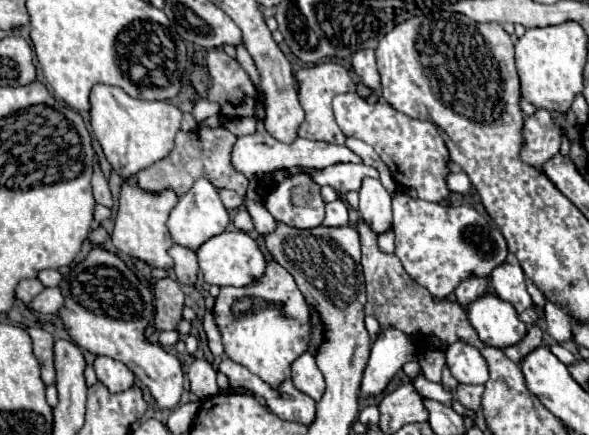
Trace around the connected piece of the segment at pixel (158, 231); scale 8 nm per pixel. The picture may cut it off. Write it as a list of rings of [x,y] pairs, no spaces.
[[[122,184],[122,194],[120,194],[120,206],[118,206],[118,214],[116,214],[116,226],[112,232],[112,242],[114,246],[128,254],[134,256],[138,260],[144,260],[146,264],[154,266],[154,268],[172,268],[172,260],[168,256],[168,250],[172,248],[172,238],[170,232],[166,228],[166,220],[170,210],[174,208],[174,204],[178,202],[178,196],[172,190],[164,190],[162,194],[154,196],[148,194],[144,190],[140,190],[136,184]]]

